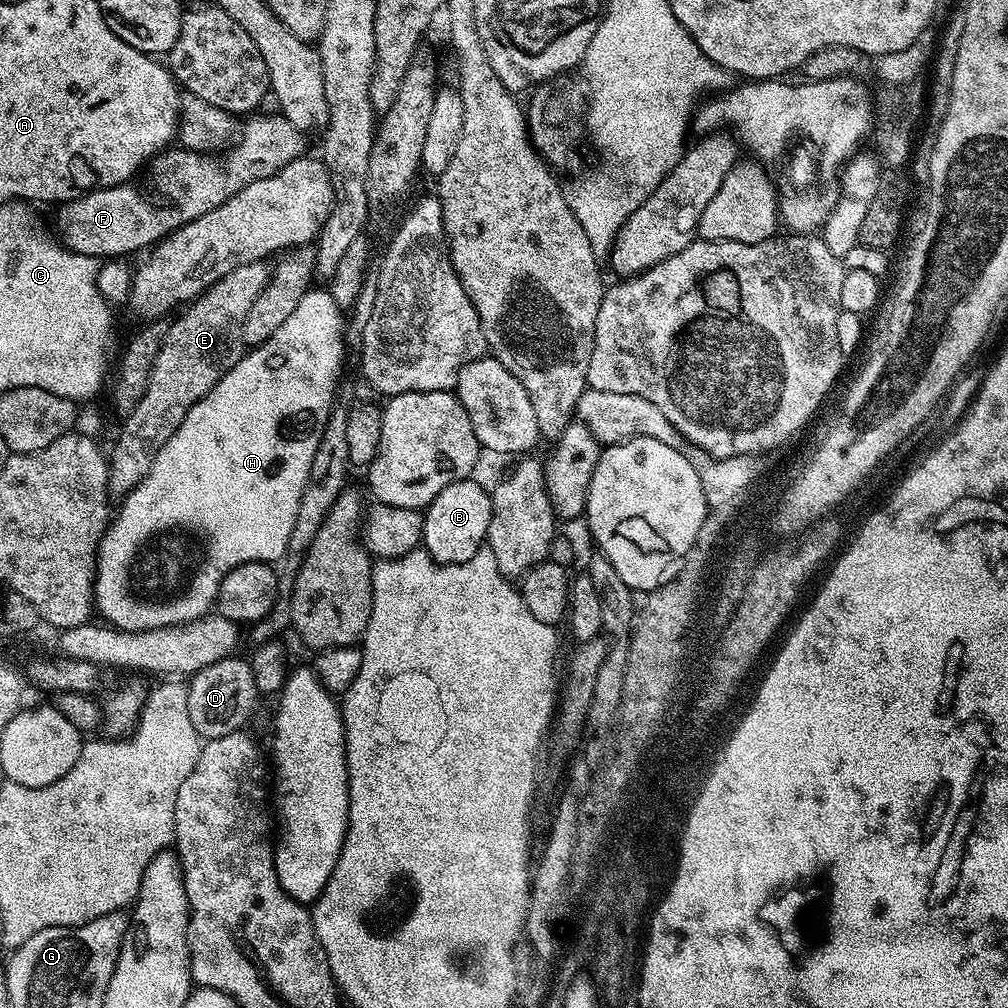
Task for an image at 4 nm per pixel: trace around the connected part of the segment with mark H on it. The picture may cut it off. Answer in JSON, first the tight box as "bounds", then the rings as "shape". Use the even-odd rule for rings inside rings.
{"bounds":[94,290,346,630],"shape":[[[309,290],[294,306],[294,311],[288,315],[286,322],[266,338],[266,342],[249,347],[241,355],[238,363],[217,382],[214,390],[199,400],[186,418],[178,426],[178,430],[160,447],[152,469],[146,474],[144,481],[123,497],[120,514],[111,521],[104,536],[100,539],[100,551],[96,558],[96,590],[94,604],[105,616],[109,625],[121,630],[143,630],[145,628],[167,628],[169,624],[182,624],[185,620],[196,620],[205,615],[213,607],[218,586],[232,568],[240,564],[255,564],[257,562],[273,562],[279,559],[286,550],[290,532],[294,527],[295,515],[298,514],[299,500],[307,486],[311,463],[314,462],[315,451],[318,450],[324,427],[327,426],[336,400],[336,387],[340,384],[340,371],[344,368],[345,325],[346,316],[338,302],[334,302],[331,291],[316,292]],[[136,600],[152,600],[141,608],[135,608]]]}

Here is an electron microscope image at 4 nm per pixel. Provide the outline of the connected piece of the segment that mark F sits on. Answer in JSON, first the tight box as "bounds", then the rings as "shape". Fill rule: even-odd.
{"bounds":[55,114,305,258],"shape":[[[279,114],[260,115],[253,115],[249,119],[253,120],[245,126],[240,141],[238,141],[238,136],[235,143],[223,153],[225,156],[221,160],[212,160],[216,158],[202,152],[192,152],[183,146],[172,146],[148,161],[142,172],[144,185],[137,190],[136,196],[132,196],[133,185],[131,183],[116,184],[113,188],[96,188],[92,192],[84,193],[77,200],[70,200],[59,205],[55,209],[57,228],[55,231],[58,233],[59,239],[72,252],[97,258],[124,258],[120,256],[128,256],[131,252],[142,251],[141,253],[143,253],[159,244],[170,233],[202,218],[202,214],[222,206],[230,198],[234,198],[234,194],[238,194],[238,190],[242,190],[250,182],[270,178],[275,172],[297,160],[305,151],[305,133],[301,129],[293,128],[292,123],[285,116]]]}

